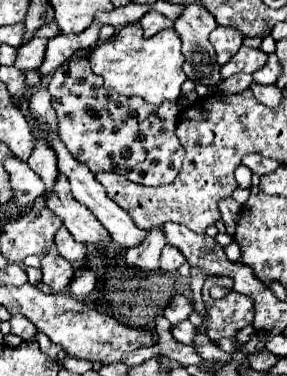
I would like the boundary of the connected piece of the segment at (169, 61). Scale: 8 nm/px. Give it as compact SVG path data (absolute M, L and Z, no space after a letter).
M126 25L116 33L116 37L94 47L88 59L92 63L92 71L104 77L106 87L112 87L128 97L138 95L154 105L176 101L182 83L188 79L182 71L184 55L180 51L180 39L172 27L146 39L138 25Z

